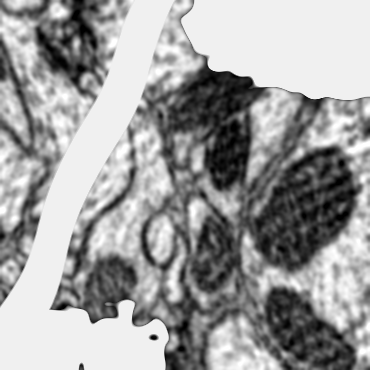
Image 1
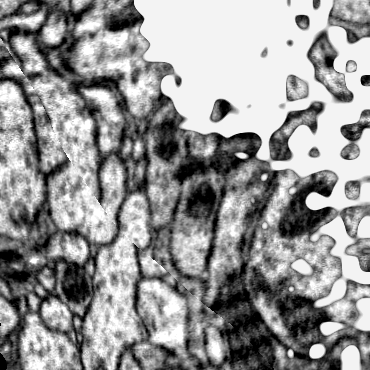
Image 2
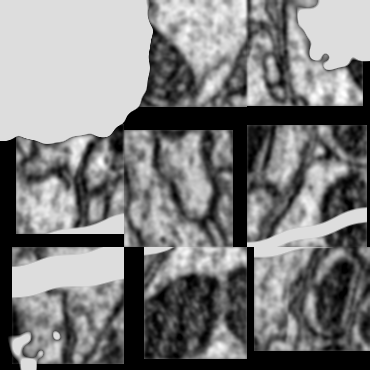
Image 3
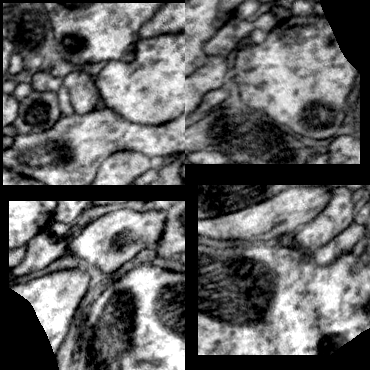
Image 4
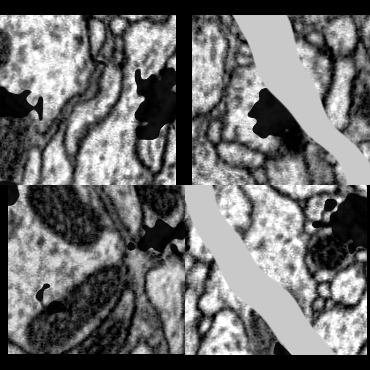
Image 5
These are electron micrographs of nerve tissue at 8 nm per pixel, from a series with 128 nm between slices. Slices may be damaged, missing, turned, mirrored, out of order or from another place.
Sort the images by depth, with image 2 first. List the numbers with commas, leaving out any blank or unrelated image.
2, 5, 4, 1, 3

